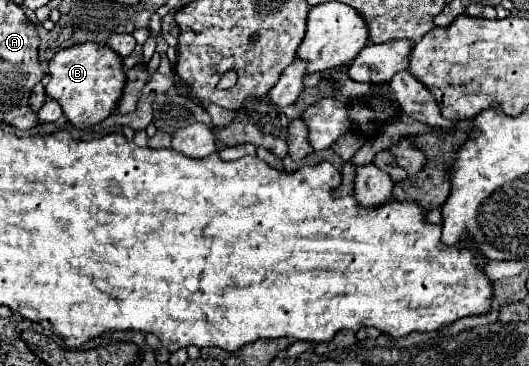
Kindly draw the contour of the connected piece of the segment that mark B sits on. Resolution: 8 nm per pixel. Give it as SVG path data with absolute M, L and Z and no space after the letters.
M82 43L58 51L48 63L46 97L60 103L64 117L78 129L86 129L104 121L118 105L126 75L122 71L122 57L108 45Z

